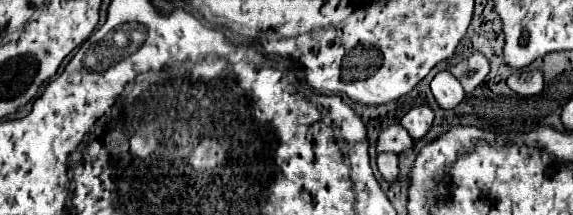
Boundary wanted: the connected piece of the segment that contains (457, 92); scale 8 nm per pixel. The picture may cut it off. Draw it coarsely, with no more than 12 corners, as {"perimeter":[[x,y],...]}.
{"perimeter":[[451,72],[431,80],[435,102],[453,110],[463,98],[463,86]]}

